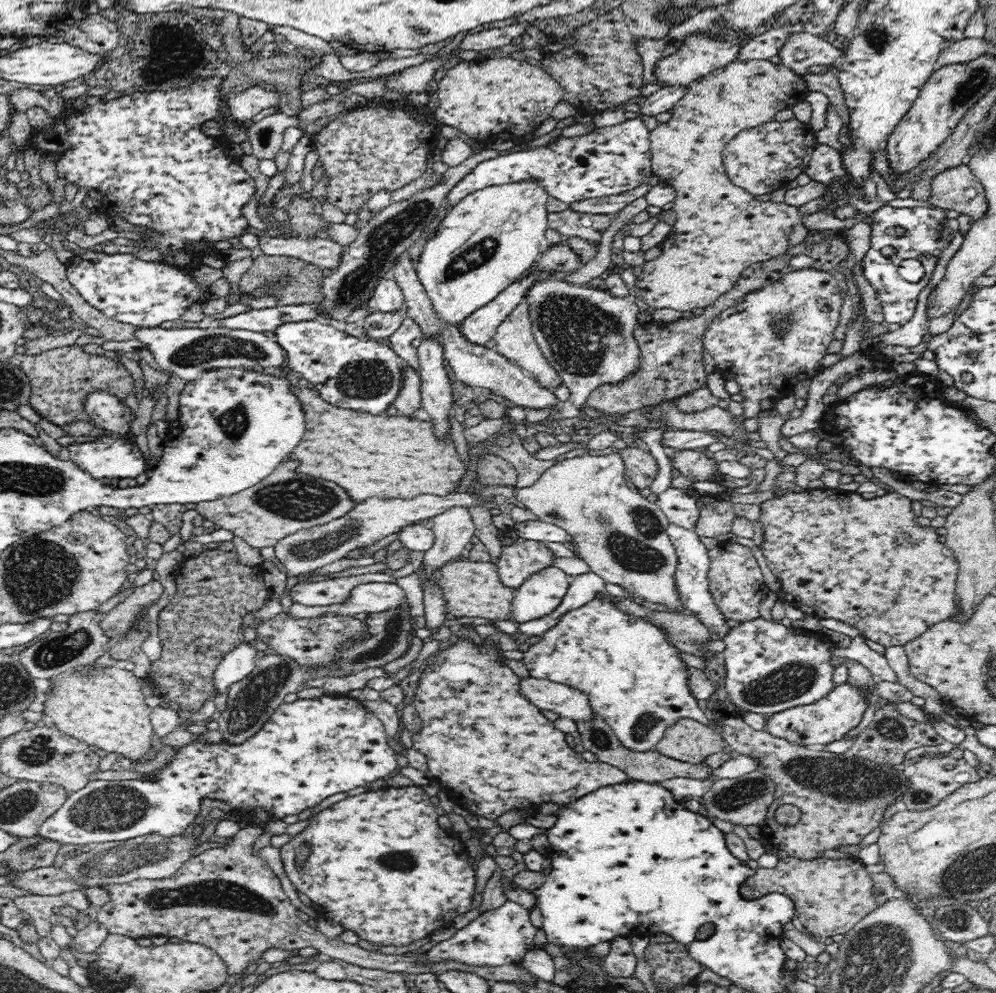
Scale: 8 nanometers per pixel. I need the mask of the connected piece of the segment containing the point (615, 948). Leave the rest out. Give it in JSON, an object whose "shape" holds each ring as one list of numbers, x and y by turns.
{"shape":[[616,936,610,942,610,952,602,958,602,968,611,976,631,977,636,966,629,938]]}

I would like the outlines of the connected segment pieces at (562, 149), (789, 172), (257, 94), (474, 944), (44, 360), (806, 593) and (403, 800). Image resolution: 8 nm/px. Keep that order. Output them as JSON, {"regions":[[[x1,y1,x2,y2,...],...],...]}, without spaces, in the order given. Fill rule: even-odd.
{"regions":[[[639,118,628,119,617,125,595,128,583,136,560,136,544,146,484,160,450,189,446,206,448,210,452,209,476,190,520,181,538,181,549,196,568,205,623,194,640,186,646,175,652,173,651,158,648,129]],[[793,118,790,121,778,122,772,120,758,126,742,130,724,147,722,164,724,165,728,178,738,187,744,188,750,194,759,196,771,194,783,186,794,185,795,178,804,173,812,158,817,141,815,132,810,129,809,124,801,125]],[[251,86,242,92,232,94,227,100,229,115,239,127,245,120,254,118,264,108,278,107,280,94,261,87]],[[507,902,480,914,468,925,459,927,452,938,436,944,426,954,422,963,456,961,468,966,502,966,520,964,529,951,536,949,534,938,538,928,530,921,529,911,516,902]],[[76,344,52,348,32,356,16,353,7,361,22,369,28,376,32,388,29,406,40,414,42,419,48,419,61,428,73,421,90,421,83,405,88,395,94,392,108,391,118,396,120,401,124,401,136,391,132,374,120,361,86,353]],[[806,488,773,497,760,504,760,509,760,531,766,540,759,544,764,558,780,580,783,600,804,614,842,620,858,628,863,637,888,648,904,646,956,612,956,555,938,541,934,528,916,522,912,500,907,497,892,492,864,499,842,488]],[[386,786,348,796,323,809,309,825,279,848,286,875,294,890,312,901,318,916,340,923,361,940,385,946,406,946,428,938,438,928,453,926,454,918,472,910,476,871,468,862,463,842,450,838,438,825,436,806,422,787],[308,843,310,854,302,866,295,866,295,852]]]}

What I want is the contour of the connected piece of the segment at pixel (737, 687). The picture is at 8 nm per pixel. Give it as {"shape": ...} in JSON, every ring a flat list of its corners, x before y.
{"shape":[[755,618,749,621,742,621,738,626,732,627,722,638,726,647,724,649,724,664,726,667,726,683,725,689,729,699,746,712,756,712,756,714,771,715,776,712,782,712,788,710,788,708,794,708,795,706,804,706,812,704,812,702,818,702,824,696,836,686,833,682,833,673,836,667,832,665,832,649,830,649,830,642,826,640,825,636,817,636,816,633,810,631,804,631,802,629,791,629,791,627,782,625,779,621,765,620,764,618]]}

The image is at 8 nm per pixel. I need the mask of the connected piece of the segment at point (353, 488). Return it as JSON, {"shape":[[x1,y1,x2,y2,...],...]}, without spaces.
{"shape":[[290,388,306,412,306,434,290,454,290,460,300,460,300,472,340,484,354,502,374,496,404,500,418,494,446,496,458,490,467,468,452,438,436,438,430,422,347,410,325,402,315,389]]}

